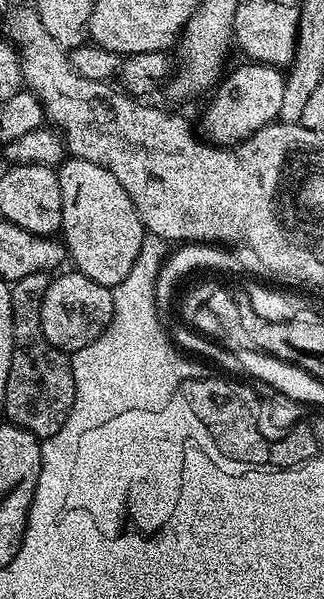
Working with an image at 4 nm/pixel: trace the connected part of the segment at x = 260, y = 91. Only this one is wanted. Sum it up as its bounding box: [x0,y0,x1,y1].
[202,61,287,146]

